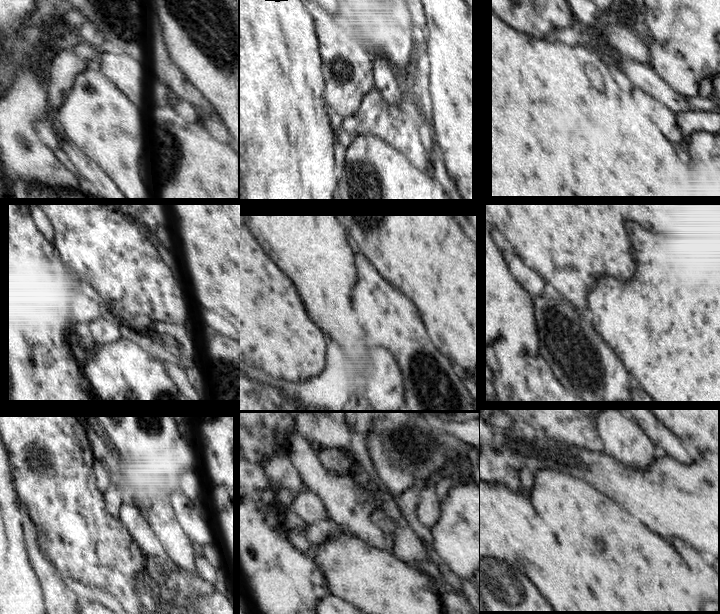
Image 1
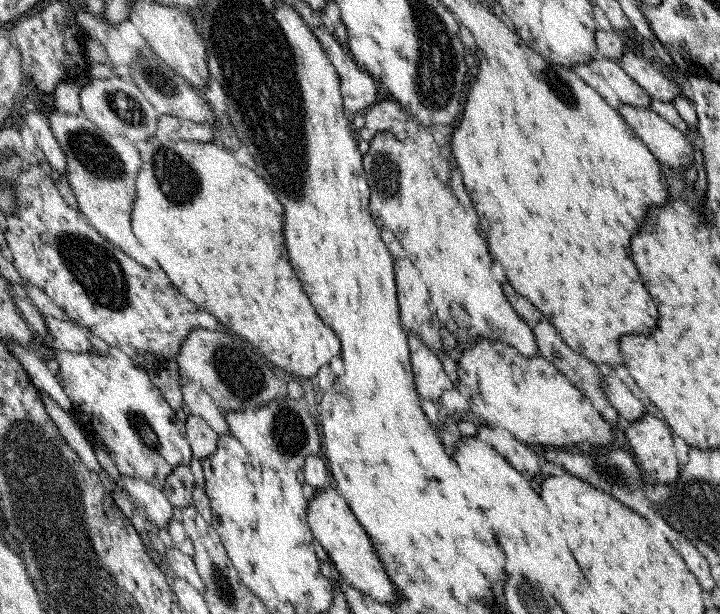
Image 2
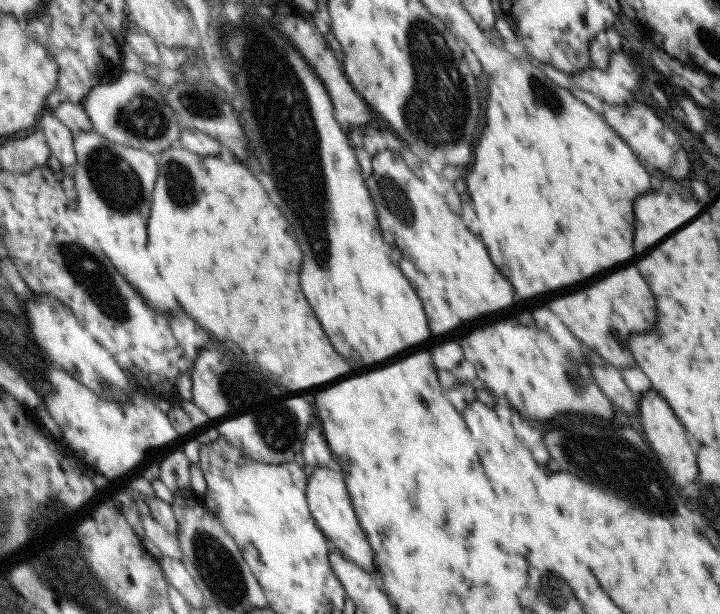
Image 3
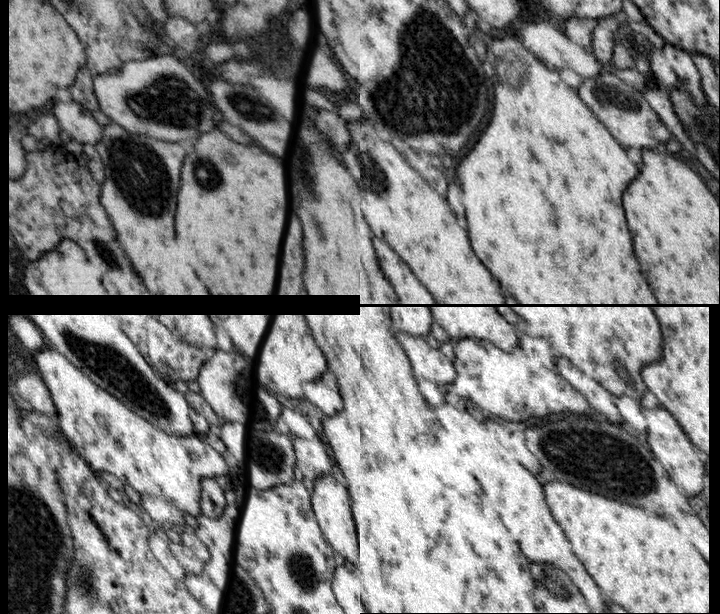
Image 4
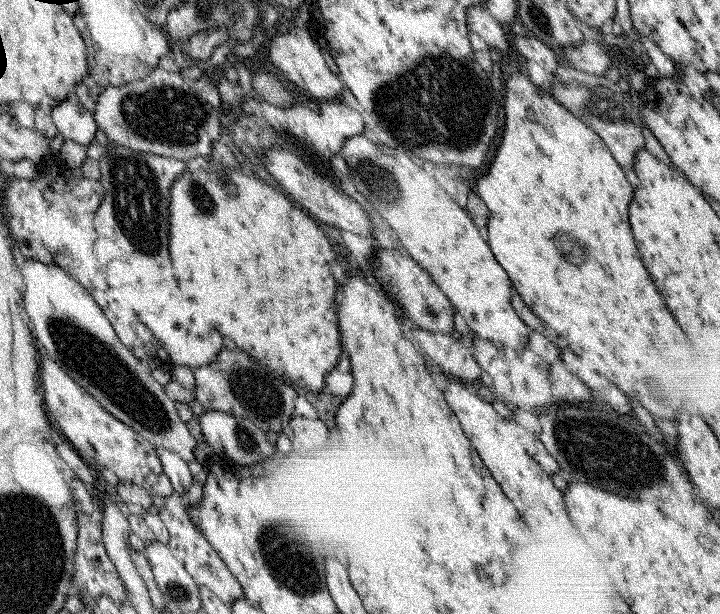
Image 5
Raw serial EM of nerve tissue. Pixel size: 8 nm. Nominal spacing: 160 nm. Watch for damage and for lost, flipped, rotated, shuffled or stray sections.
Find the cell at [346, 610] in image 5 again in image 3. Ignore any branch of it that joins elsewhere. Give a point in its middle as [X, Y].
[362, 588]

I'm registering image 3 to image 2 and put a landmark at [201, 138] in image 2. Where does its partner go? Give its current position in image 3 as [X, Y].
[204, 140]

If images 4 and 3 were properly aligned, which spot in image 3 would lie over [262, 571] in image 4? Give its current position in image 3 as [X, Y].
[248, 549]

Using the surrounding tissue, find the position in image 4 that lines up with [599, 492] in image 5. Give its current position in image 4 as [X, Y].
[578, 487]

